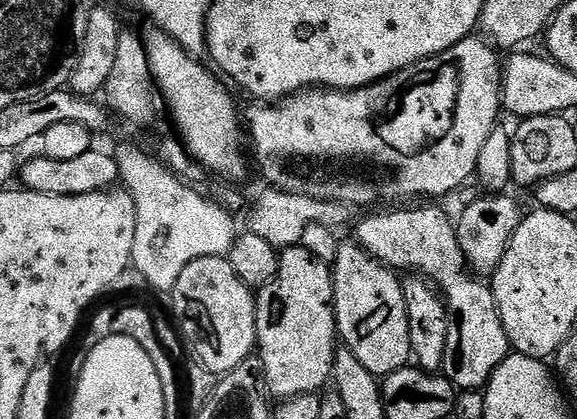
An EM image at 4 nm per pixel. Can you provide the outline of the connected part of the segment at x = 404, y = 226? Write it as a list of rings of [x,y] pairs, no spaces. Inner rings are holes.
[[[421,207],[418,211],[401,210],[405,209],[393,209],[390,215],[361,219],[355,227],[356,242],[386,267],[398,273],[416,273],[436,286],[445,300],[445,306],[449,308],[444,378],[450,379],[458,392],[481,391],[495,369],[499,369],[501,362],[511,354],[492,286],[470,272],[452,218],[449,220],[437,207]]]

